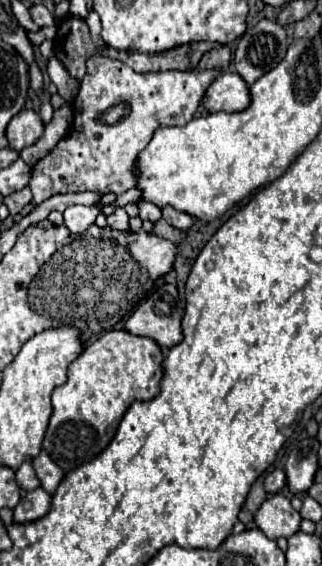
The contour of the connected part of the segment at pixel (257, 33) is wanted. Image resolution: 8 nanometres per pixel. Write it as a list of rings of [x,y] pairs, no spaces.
[[[261,20],[251,30],[247,30],[235,50],[235,70],[251,86],[269,68],[275,68],[287,50],[287,32],[271,20]]]

